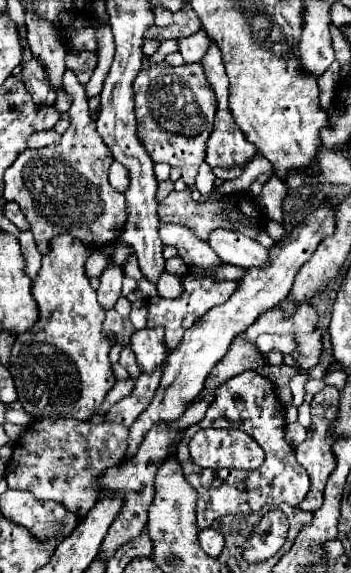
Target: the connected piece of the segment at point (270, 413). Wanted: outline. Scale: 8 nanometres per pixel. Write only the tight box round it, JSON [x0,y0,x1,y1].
[185,370,309,528]

